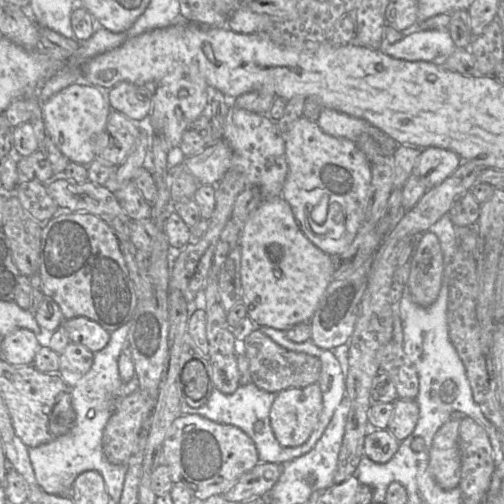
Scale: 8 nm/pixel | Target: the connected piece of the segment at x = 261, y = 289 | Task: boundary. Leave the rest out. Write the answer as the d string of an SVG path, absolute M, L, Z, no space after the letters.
M282 197L263 200L243 224L238 246L241 252L242 303L247 310L247 317L257 326L283 332L298 323L310 322L333 280L334 259L305 237L286 200Z

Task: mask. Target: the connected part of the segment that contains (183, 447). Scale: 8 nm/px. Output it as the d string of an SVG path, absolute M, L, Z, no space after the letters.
M181 415L174 420L162 446L162 464L168 467L171 481L186 486L194 502L224 494L258 463L255 444L247 434L199 415Z

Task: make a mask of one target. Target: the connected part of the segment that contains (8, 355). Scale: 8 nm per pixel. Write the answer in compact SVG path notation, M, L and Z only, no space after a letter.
M16 329L2 339L2 359L14 366L32 365L41 345L41 338L30 330Z

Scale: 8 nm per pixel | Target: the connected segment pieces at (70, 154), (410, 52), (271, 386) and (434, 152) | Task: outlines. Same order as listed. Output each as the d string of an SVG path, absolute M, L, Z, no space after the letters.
M71 84L41 106L46 133L69 162L84 166L96 158L94 138L105 129L111 110L109 100L92 84Z
M413 28L403 33L403 38L395 43L388 43L383 38L380 50L401 60L441 62L456 48L448 28L434 30Z
M258 329L243 341L243 351L249 361L252 383L262 391L278 394L287 389L302 389L316 384L320 377L321 362L317 357L289 351Z
M428 147L421 149L412 174L432 188L441 184L461 163L460 156L451 150Z

